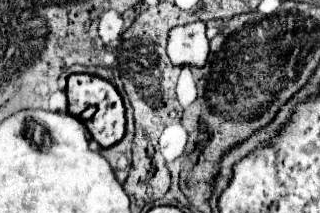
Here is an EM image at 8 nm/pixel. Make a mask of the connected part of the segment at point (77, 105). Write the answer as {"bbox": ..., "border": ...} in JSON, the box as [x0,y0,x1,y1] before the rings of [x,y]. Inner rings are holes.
{"bbox":[67,73,125,149],"border":[[[77,73],[77,75],[69,75],[67,77],[67,99],[69,99],[69,113],[73,117],[79,117],[81,111],[85,111],[89,105],[95,105],[97,111],[95,115],[85,121],[91,137],[105,149],[115,145],[117,141],[121,141],[121,137],[125,135],[125,107],[123,107],[123,99],[117,93],[115,85],[111,85],[109,81],[95,77],[95,75],[87,75],[87,73]]]}

